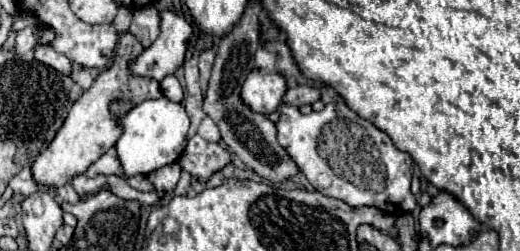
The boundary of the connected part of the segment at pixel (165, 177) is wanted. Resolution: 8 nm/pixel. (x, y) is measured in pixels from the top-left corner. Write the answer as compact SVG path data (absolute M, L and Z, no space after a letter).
M177 161L177 163L171 163L169 167L161 167L161 171L151 171L147 179L157 191L173 191L179 181L179 171L181 171L181 165Z

